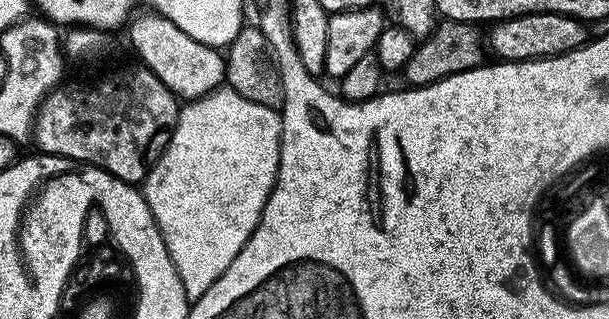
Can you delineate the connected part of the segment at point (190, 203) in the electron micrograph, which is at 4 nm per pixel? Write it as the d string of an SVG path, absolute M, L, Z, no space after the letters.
M229 90L210 92L181 105L178 121L168 146L152 166L140 191L160 226L168 254L180 274L187 300L193 302L208 294L212 282L232 266L232 258L244 250L262 217L264 206L278 180L282 117L279 109L260 106Z

